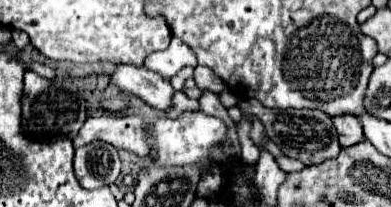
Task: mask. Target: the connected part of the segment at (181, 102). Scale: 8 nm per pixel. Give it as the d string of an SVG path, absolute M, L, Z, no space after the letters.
M175 93L175 97L173 97L173 109L169 109L167 115L173 117L173 119L177 119L181 113L198 110L200 110L198 100L189 99L184 93Z

